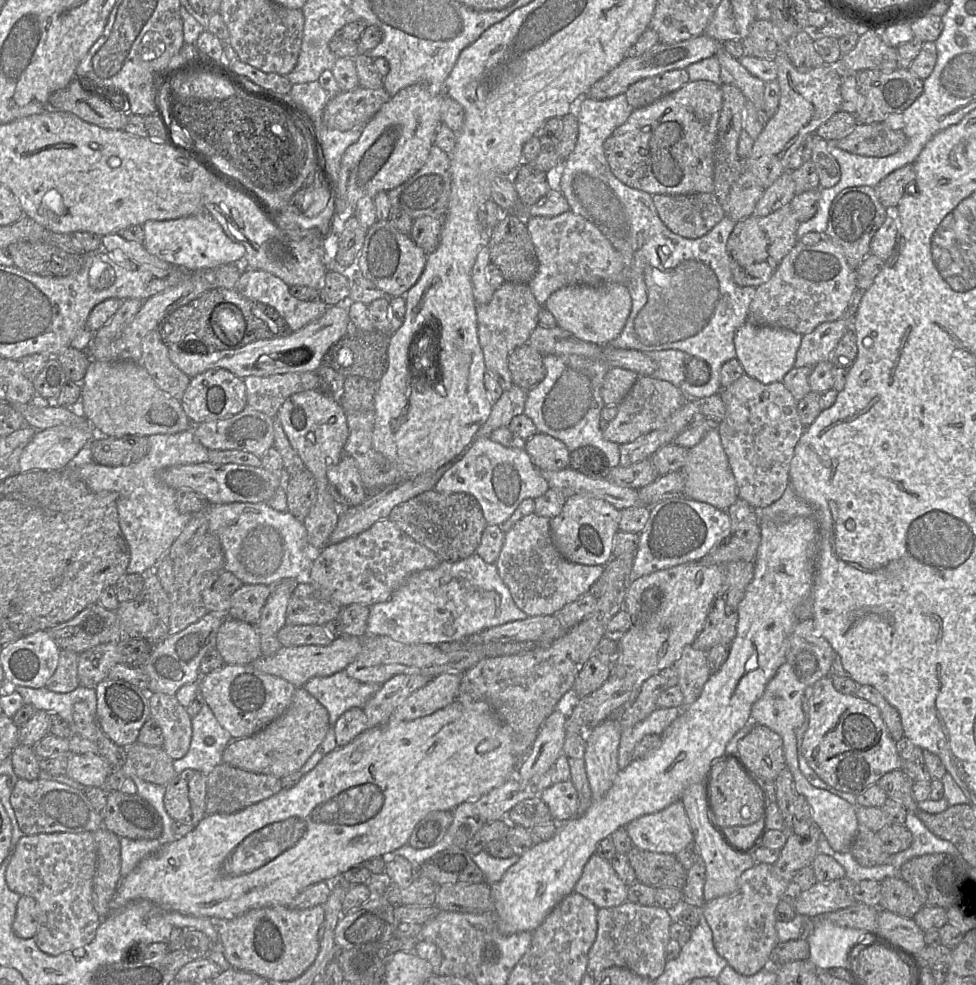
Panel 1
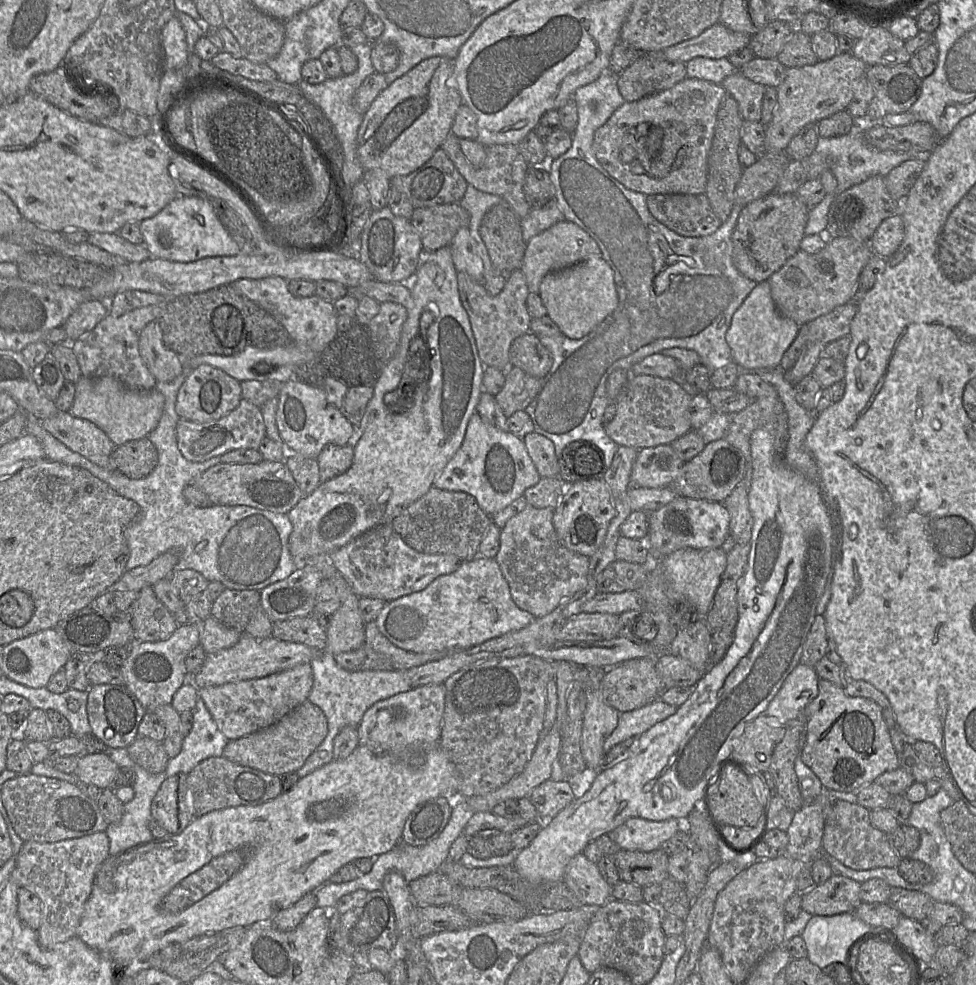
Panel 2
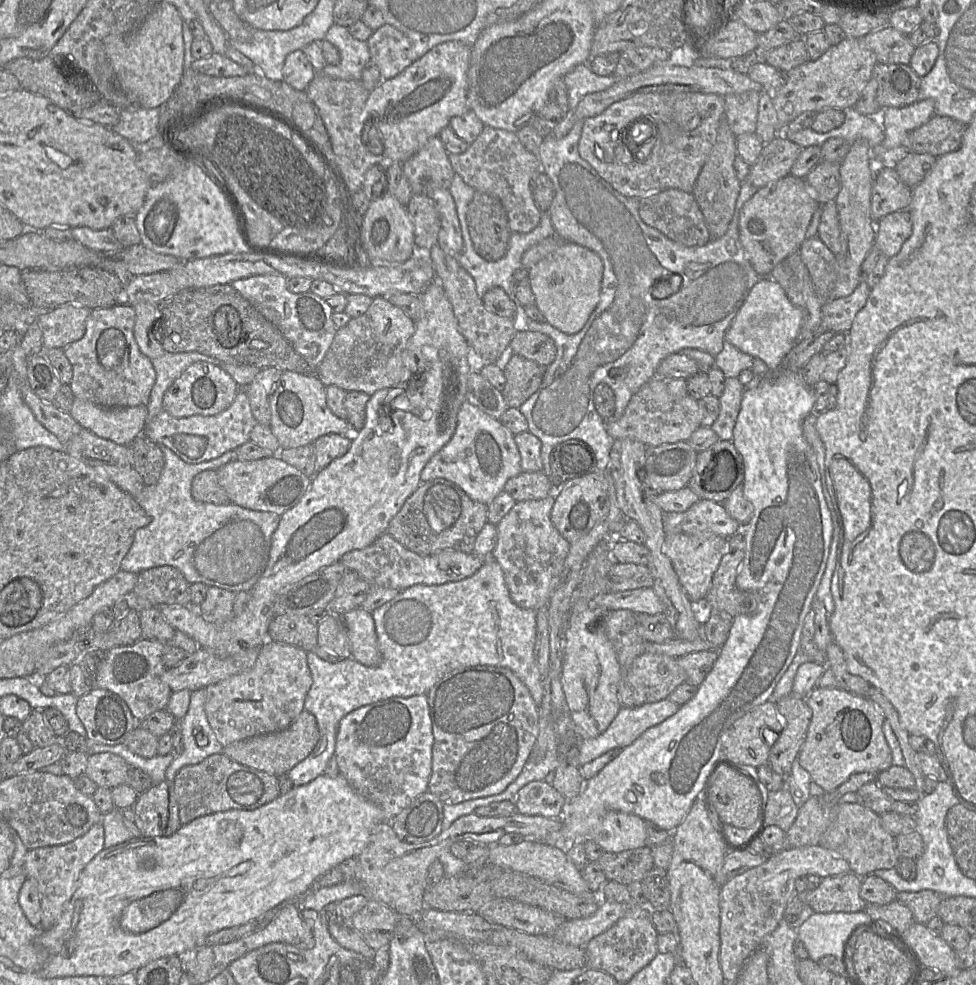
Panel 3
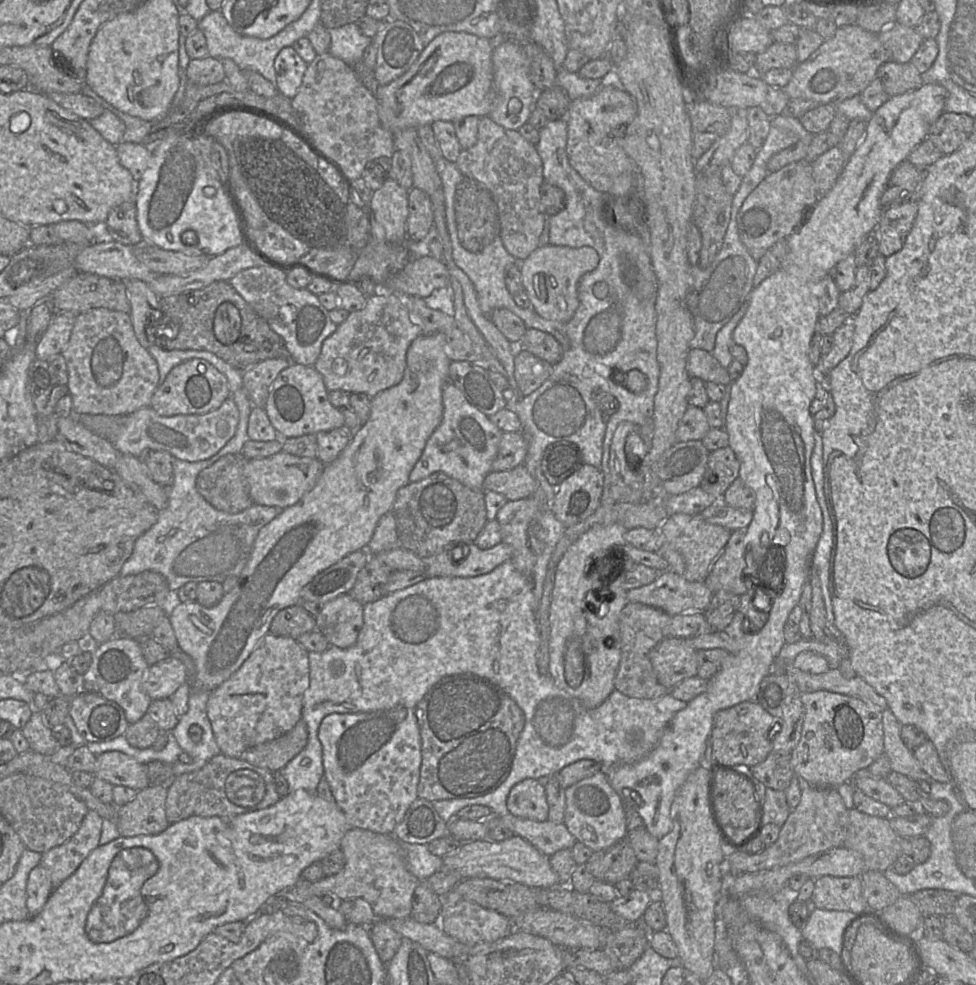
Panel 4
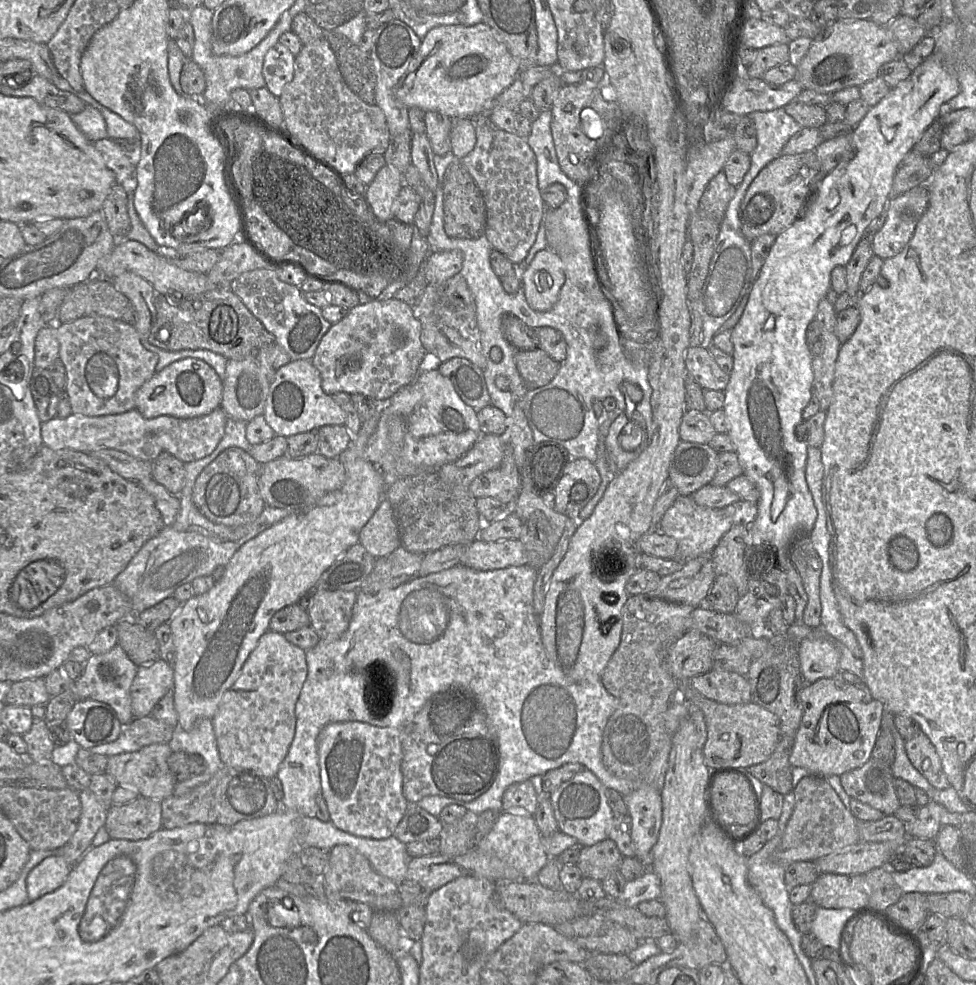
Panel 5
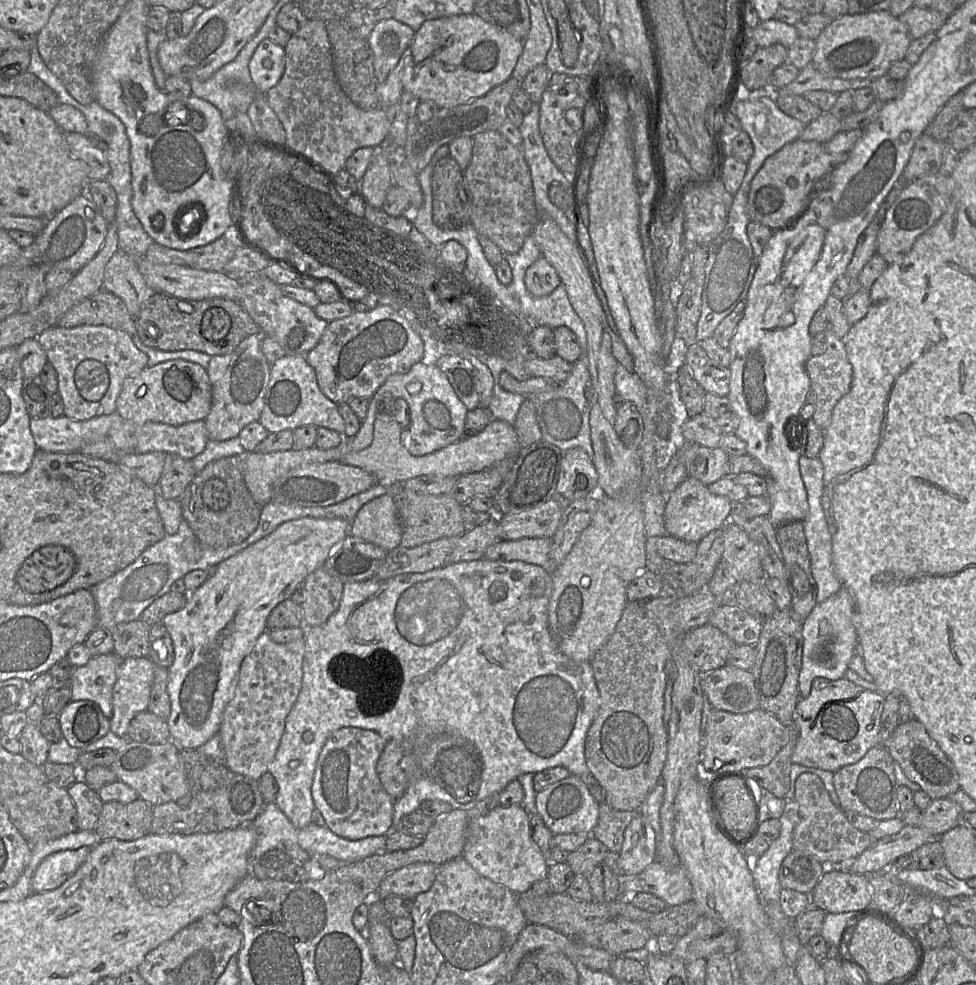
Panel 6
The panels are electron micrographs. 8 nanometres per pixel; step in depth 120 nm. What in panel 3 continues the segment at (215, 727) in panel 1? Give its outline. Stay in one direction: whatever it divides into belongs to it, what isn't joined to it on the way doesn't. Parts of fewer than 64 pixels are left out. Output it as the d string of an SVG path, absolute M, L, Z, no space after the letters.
M205 689L191 692L188 711L179 721L183 751L167 768L165 781L173 782L182 768L199 764L212 755L221 754L224 750L207 720L205 700Z

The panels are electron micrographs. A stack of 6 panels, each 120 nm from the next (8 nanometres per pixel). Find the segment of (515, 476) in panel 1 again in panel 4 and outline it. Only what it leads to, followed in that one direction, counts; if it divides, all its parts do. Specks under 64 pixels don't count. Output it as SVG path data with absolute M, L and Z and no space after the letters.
M447 381L444 385L442 399L442 421L427 440L421 457L409 475L409 481L416 482L435 472L444 472L469 488L483 489L486 476L492 472L503 431L471 405L452 382Z

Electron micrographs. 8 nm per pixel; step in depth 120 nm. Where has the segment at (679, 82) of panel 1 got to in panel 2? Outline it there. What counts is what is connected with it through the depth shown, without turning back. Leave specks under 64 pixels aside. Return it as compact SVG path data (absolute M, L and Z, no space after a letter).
M643 54L617 76L617 85L624 100L633 102L669 89L686 77L685 63Z

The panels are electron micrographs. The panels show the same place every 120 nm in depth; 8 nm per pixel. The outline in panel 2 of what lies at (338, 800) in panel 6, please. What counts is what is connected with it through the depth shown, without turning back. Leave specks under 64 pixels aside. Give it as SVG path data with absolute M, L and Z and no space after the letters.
M443 684L420 686L378 701L364 713L357 726L359 745L367 747L376 754L394 757L411 766L420 766L424 762L425 751L439 743L444 708L445 687Z

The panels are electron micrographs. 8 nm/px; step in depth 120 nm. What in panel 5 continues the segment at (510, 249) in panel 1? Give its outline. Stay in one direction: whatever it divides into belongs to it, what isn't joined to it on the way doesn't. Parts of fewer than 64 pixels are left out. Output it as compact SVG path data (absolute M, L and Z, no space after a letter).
M460 160L451 163L445 172L443 208L444 230L449 237L474 240L485 236L487 216L484 198Z

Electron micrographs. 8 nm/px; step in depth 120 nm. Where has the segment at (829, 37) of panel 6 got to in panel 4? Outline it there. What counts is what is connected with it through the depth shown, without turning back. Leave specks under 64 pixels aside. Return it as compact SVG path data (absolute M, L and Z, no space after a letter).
M857 24L838 27L835 34L804 62L793 69L793 76L783 88L790 99L808 99L820 103L837 104L863 90L877 77L879 67L890 60L890 54L878 38Z

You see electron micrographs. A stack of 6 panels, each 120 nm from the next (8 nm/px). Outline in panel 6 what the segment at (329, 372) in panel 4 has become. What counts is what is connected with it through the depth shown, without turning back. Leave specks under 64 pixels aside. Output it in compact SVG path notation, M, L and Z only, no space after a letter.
M382 305L366 312L354 311L347 317L329 322L320 341L305 358L315 370L322 393L336 404L349 404L352 398L371 399L389 376L408 372L421 361L423 354L424 341L409 320L391 306Z

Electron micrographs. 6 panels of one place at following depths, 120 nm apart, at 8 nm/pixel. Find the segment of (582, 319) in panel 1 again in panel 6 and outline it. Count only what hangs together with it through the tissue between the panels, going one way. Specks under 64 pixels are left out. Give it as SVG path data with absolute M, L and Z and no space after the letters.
M544 258L537 259L525 273L527 291L535 297L547 296L561 284L555 268Z

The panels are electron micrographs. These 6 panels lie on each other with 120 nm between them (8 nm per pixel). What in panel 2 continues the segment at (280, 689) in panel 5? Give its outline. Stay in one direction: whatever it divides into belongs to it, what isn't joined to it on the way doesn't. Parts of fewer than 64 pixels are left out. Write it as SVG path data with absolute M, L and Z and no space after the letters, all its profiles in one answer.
M305 663L292 669L266 677L227 683L198 690L218 730L229 740L237 740L268 728L293 709L308 700L313 685L311 664Z

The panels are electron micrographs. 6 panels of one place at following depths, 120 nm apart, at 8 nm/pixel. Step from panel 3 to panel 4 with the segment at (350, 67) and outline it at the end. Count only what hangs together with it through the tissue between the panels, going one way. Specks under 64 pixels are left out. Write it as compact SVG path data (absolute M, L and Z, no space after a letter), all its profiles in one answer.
M357 23L327 30L331 37L329 53L351 68L362 61L365 49L373 42L373 38L361 33Z

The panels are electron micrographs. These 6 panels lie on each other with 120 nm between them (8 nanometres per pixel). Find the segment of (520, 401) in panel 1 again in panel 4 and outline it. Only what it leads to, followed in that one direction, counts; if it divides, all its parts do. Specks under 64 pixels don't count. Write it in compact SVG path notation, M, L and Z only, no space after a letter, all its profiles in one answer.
M527 350L514 356L514 377L526 396L538 389L550 376L553 365Z

